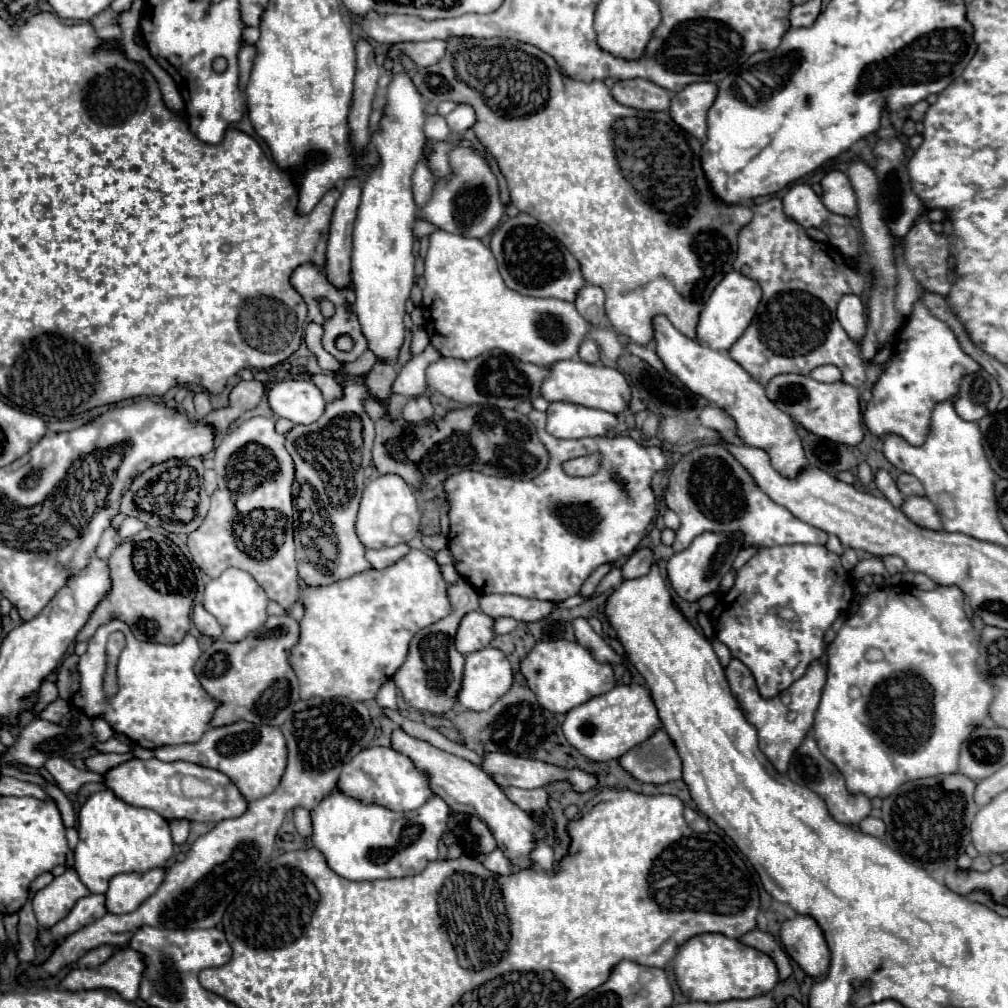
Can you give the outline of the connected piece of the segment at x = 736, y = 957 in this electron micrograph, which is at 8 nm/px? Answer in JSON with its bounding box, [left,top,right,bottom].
[673,934,779,1002]

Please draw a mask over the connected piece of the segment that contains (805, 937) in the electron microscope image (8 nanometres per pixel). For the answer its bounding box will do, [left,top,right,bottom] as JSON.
[781,916,831,978]

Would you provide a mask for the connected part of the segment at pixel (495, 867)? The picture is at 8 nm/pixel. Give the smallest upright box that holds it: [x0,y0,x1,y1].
[483,848,513,874]

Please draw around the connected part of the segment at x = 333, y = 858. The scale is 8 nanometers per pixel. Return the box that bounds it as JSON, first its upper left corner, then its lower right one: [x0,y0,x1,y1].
[311,792,449,880]

